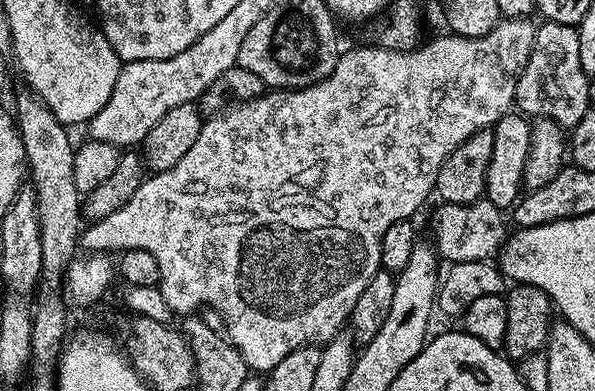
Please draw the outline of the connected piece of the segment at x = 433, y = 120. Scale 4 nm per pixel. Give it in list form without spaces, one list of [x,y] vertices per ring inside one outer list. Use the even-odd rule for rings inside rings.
[[[505,18],[498,22],[487,34],[481,37],[463,37],[454,34],[446,34],[447,36],[433,38],[429,43],[426,41],[420,48],[411,50],[388,50],[376,44],[361,46],[358,50],[346,49],[341,57],[338,58],[335,68],[331,72],[331,76],[316,83],[315,91],[317,90],[317,94],[311,95],[309,102],[307,99],[301,98],[301,96],[303,96],[301,90],[270,89],[268,92],[259,95],[255,100],[226,105],[220,112],[206,117],[204,121],[202,121],[201,131],[199,132],[198,138],[195,140],[195,144],[191,144],[191,149],[180,158],[179,164],[175,164],[175,168],[150,173],[145,181],[142,182],[141,186],[135,188],[135,196],[131,196],[131,200],[127,200],[127,204],[123,204],[123,208],[119,208],[116,212],[111,212],[111,216],[103,216],[103,220],[89,222],[88,225],[80,231],[80,249],[85,252],[122,252],[129,249],[143,249],[146,252],[151,252],[151,255],[155,256],[156,263],[159,264],[159,289],[163,296],[163,300],[167,304],[167,308],[177,316],[193,316],[200,311],[197,310],[200,306],[210,306],[210,308],[226,322],[226,326],[223,327],[224,333],[227,335],[230,344],[241,353],[243,360],[249,365],[250,371],[261,372],[257,370],[262,370],[262,372],[268,372],[275,368],[275,364],[279,364],[279,360],[283,360],[283,356],[295,352],[295,348],[329,342],[336,334],[342,333],[343,327],[348,323],[349,314],[355,308],[355,300],[359,300],[359,292],[363,292],[363,288],[367,288],[368,282],[371,281],[371,276],[375,276],[378,270],[381,269],[383,232],[387,232],[387,228],[391,228],[391,224],[395,224],[399,220],[412,219],[414,217],[413,213],[428,200],[429,194],[431,198],[437,185],[439,168],[445,166],[447,156],[451,156],[451,152],[455,152],[455,148],[459,148],[459,144],[463,144],[467,139],[471,136],[475,136],[481,130],[490,129],[502,116],[510,113],[510,110],[514,107],[516,103],[515,88],[518,86],[518,78],[522,74],[523,68],[526,67],[527,59],[531,54],[531,48],[534,47],[536,25],[534,23],[531,24],[531,22],[532,21],[527,18]]]

